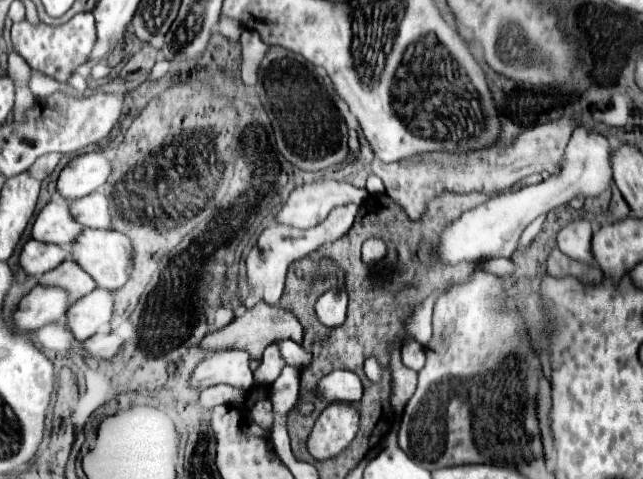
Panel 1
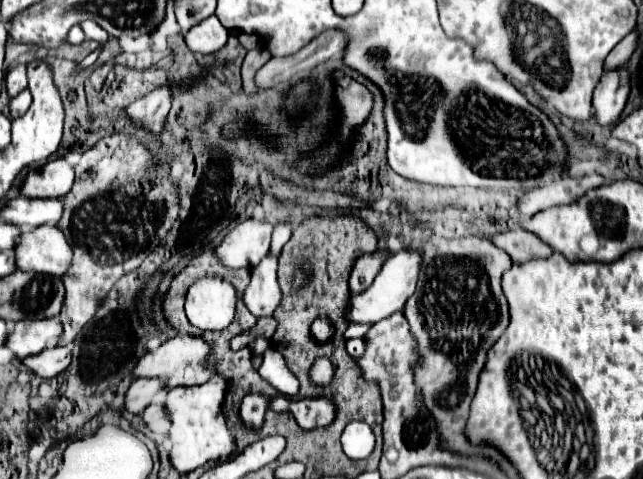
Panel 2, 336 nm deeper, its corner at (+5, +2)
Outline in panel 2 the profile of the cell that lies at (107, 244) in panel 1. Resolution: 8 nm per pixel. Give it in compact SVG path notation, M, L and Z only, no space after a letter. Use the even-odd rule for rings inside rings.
M40 225L36 229L22 233L22 239L18 239L18 247L14 247L14 253L16 253L18 269L28 273L50 273L54 277L62 277L72 263L70 243L66 243L64 233L58 227L50 227L50 225Z

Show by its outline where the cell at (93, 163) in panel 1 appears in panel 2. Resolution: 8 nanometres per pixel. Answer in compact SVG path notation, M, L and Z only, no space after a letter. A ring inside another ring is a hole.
M56 159L30 171L20 185L20 193L24 197L64 197L72 183L74 169L64 159Z

